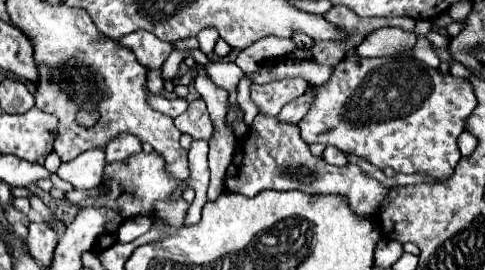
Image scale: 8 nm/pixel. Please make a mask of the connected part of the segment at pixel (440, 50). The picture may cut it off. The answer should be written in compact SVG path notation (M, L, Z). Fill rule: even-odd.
M432 30L432 32L428 32L428 42L434 46L434 50L436 50L436 54L438 54L440 60L448 60L450 58L450 54L448 54L450 38L448 36L442 36L436 30Z

